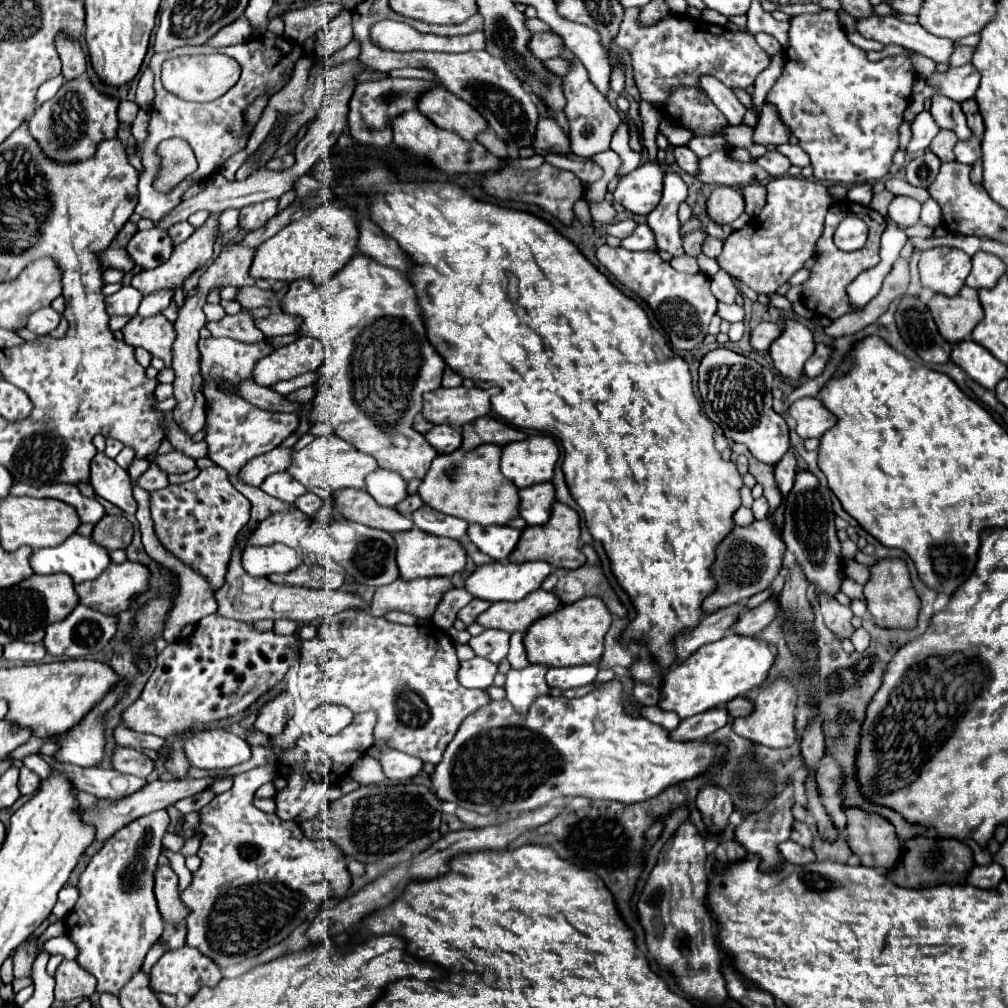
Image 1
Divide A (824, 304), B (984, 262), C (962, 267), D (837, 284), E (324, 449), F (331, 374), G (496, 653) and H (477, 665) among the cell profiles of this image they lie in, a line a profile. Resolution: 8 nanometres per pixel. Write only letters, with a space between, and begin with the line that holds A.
A D
B
C
E
F
G
H

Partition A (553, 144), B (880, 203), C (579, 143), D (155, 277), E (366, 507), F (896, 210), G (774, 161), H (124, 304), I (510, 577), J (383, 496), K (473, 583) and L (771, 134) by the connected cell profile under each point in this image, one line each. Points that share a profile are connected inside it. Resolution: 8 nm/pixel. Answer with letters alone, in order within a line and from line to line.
A
B
C
D
E
F
G
H
I K
J
L

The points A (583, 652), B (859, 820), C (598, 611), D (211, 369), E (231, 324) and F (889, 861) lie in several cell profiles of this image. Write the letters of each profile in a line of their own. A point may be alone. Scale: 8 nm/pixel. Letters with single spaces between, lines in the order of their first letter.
A C
B F
D
E

